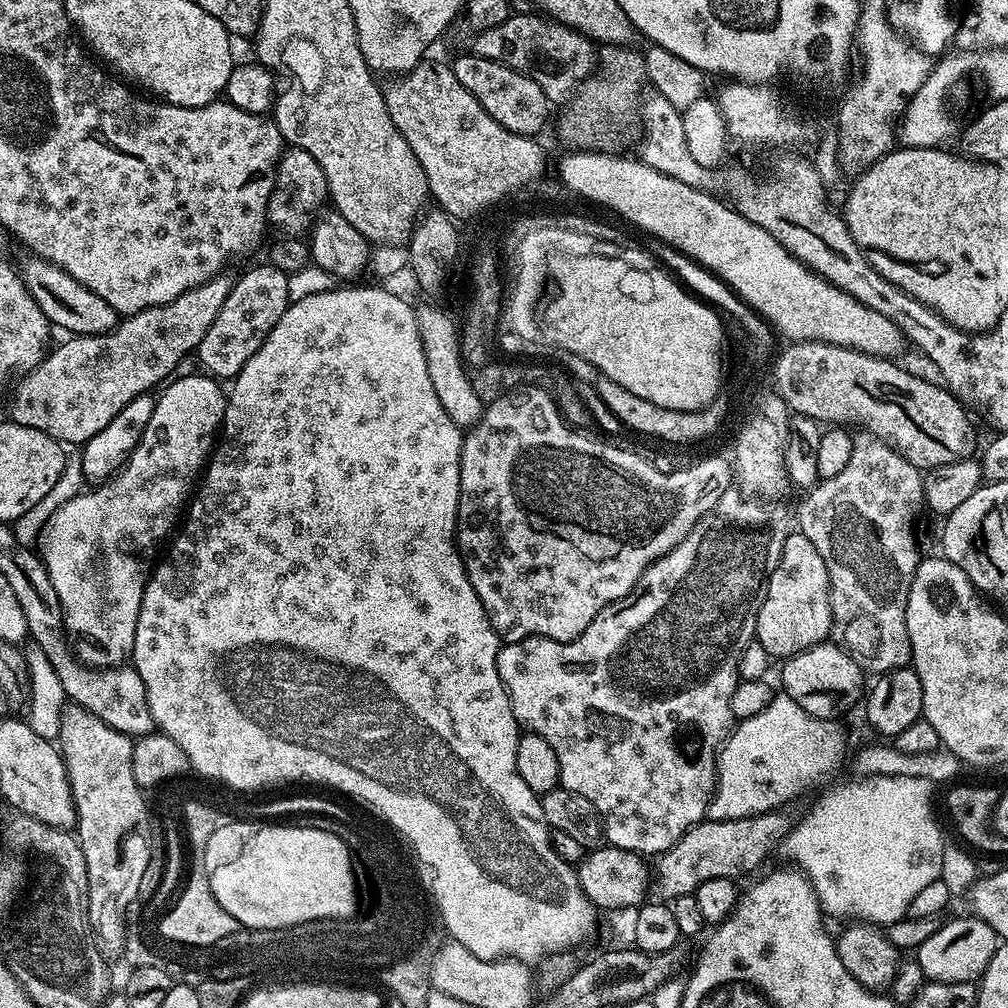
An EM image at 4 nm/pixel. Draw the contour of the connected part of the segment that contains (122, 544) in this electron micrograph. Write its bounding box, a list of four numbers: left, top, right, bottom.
[38,374,226,670]

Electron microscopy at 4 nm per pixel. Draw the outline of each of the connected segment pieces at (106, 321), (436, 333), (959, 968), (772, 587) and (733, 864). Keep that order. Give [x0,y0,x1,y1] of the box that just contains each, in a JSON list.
[[18,254,118,336],[416,304,485,430],[914,914,998,984],[755,530,832,658],[650,811,790,902]]

